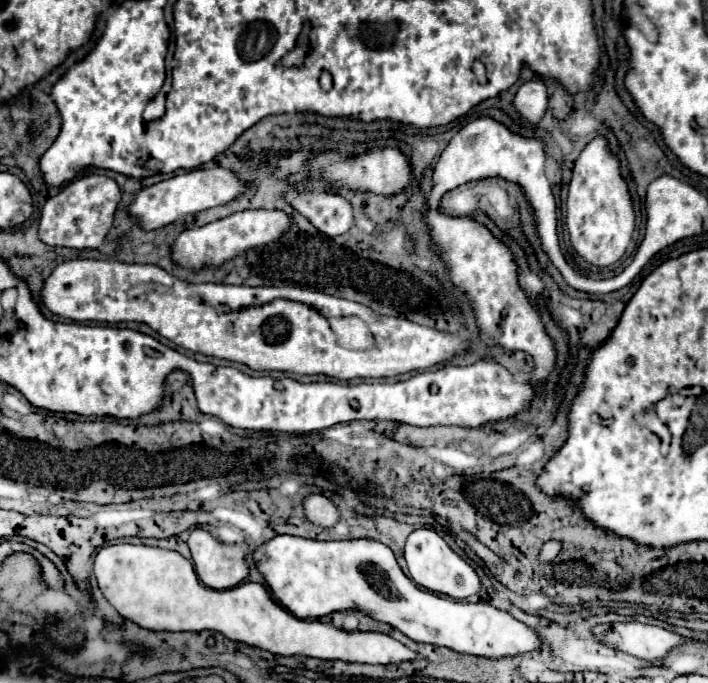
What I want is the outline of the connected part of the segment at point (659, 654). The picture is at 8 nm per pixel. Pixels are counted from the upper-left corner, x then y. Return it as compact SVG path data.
M640 621L596 625L592 627L592 635L598 643L604 643L606 647L620 649L650 663L664 659L674 647L686 643L686 639L674 631Z

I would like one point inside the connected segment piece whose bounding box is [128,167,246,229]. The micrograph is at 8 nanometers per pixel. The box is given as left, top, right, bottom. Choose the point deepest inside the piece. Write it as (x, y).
(170, 200)

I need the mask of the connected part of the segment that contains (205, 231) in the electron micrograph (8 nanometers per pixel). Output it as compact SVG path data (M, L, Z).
M254 209L254 211L240 211L232 215L218 219L202 227L185 229L172 245L172 261L178 267L184 267L188 271L200 271L200 267L218 267L240 253L246 253L250 249L260 249L284 235L288 227L292 225L292 217L278 209Z

